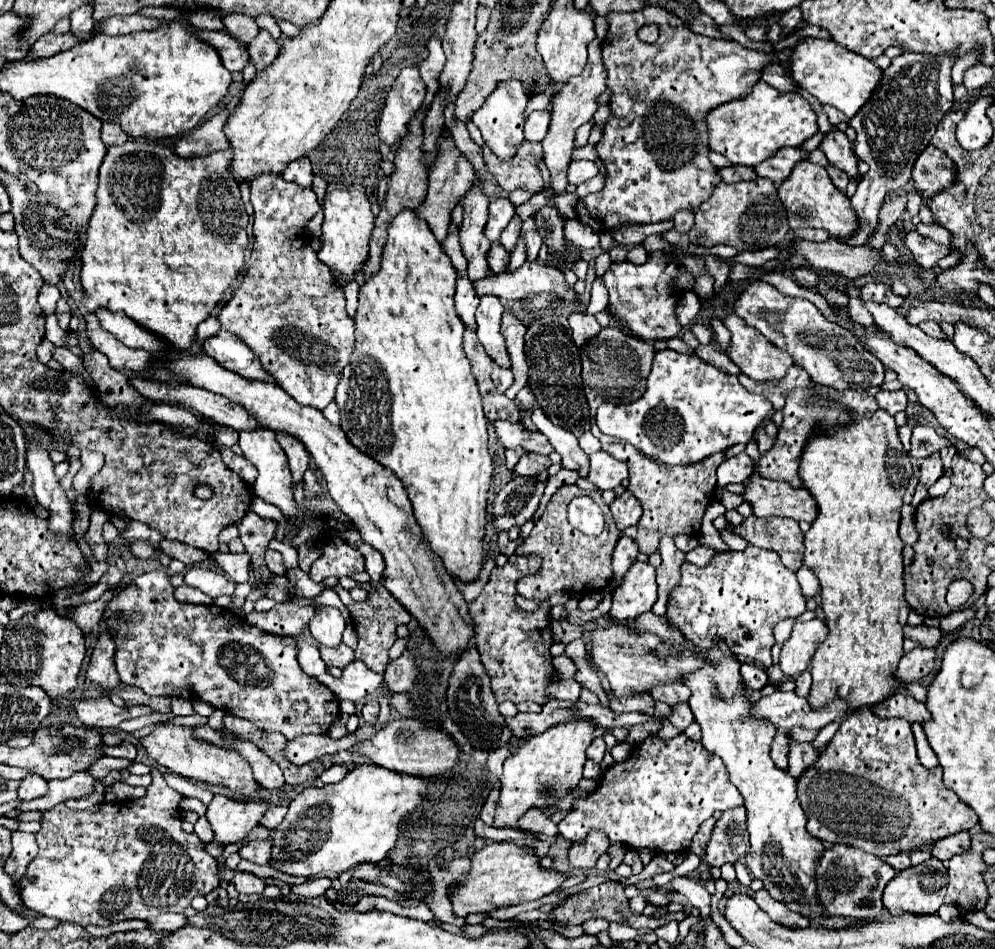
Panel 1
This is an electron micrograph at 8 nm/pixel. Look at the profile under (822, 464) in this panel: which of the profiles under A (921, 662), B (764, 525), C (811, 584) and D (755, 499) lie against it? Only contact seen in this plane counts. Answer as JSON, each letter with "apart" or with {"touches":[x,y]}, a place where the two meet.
{"A":{"touches":[896,669]},"B":{"touches":[803,550]},"C":{"touches":[815,575]},"D":{"touches":[814,500]}}

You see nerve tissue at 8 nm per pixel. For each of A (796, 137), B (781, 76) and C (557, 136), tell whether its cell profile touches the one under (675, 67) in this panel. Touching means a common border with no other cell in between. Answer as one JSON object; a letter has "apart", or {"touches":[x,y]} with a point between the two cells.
{"A":{"touches":[719,105]},"B":{"touches":[766,65]},"C":{"touches":[603,63]}}

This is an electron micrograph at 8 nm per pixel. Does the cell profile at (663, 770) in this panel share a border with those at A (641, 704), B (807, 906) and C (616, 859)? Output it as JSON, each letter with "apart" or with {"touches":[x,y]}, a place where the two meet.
{"A":"apart","B":{"touches":[727,770]},"C":{"touches":[621,843]}}

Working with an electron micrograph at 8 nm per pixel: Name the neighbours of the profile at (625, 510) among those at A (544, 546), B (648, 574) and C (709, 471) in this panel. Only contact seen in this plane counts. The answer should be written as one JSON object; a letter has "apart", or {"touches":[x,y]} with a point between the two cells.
{"A":{"touches":[613,519]},"B":"apart","C":{"touches":[640,504]}}

